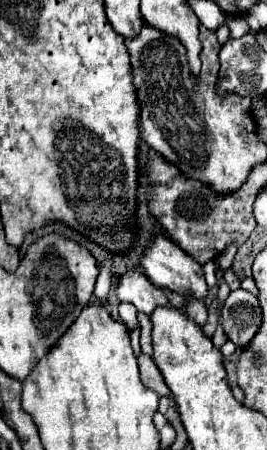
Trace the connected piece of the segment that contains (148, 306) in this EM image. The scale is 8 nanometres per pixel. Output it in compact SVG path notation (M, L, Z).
M130 270L128 274L124 274L118 282L116 294L120 302L130 302L138 312L144 312L148 316L158 306L170 306L166 294L156 288L140 270Z

